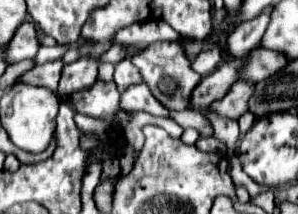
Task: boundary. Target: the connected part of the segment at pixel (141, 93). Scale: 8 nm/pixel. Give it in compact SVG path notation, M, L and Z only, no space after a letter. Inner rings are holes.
M136 84L130 86L122 96L120 96L120 110L130 112L150 112L156 116L168 116L168 110L152 96L152 92L148 90L148 86Z

